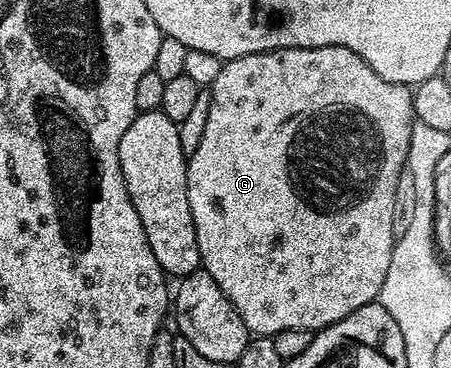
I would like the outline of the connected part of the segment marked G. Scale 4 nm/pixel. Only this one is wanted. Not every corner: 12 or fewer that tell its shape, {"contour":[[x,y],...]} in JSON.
{"contour":[[229,58],[186,163],[254,335],[381,294],[411,90]]}

